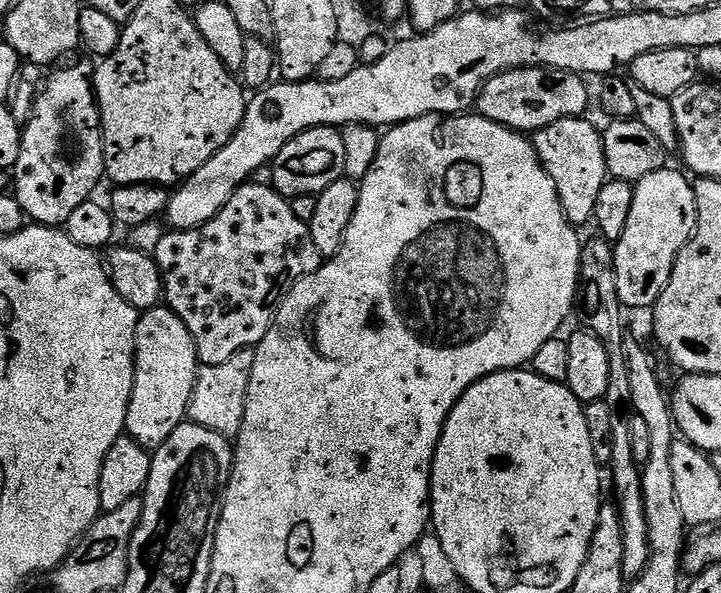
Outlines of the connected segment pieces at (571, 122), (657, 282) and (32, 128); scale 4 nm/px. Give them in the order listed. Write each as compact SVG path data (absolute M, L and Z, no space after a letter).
M575 116L550 122L550 126L531 133L530 139L532 149L558 190L558 198L562 202L566 218L573 226L591 225L598 206L598 193L610 179L601 129L596 129L588 118Z
M665 166L635 181L630 219L626 221L626 230L622 230L622 238L614 244L618 298L625 309L648 310L655 306L662 290L666 290L666 282L670 282L678 254L696 231L696 190L693 181L683 171L680 172Z
M76 64L73 68L64 68L61 72L54 73L45 82L44 88L42 84L42 87L39 89L38 95L32 105L31 113L20 133L20 153L18 154L18 162L14 169L14 195L17 202L22 206L25 217L33 225L43 226L45 228L64 226L67 225L70 214L74 214L74 210L78 210L78 206L82 206L82 202L93 199L95 192L92 191L99 186L100 179L103 181L105 176L104 139L102 138L102 130L100 129L100 107L96 104L96 91L92 85L92 72L84 64Z

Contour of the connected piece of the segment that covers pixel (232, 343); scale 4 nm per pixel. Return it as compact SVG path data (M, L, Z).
M253 182L239 188L215 218L201 228L165 231L154 255L164 279L167 307L186 322L186 330L194 338L197 361L210 366L218 366L242 349L260 344L275 322L277 307L288 289L303 276L318 271L322 263L308 224L295 216L291 203L275 188Z

